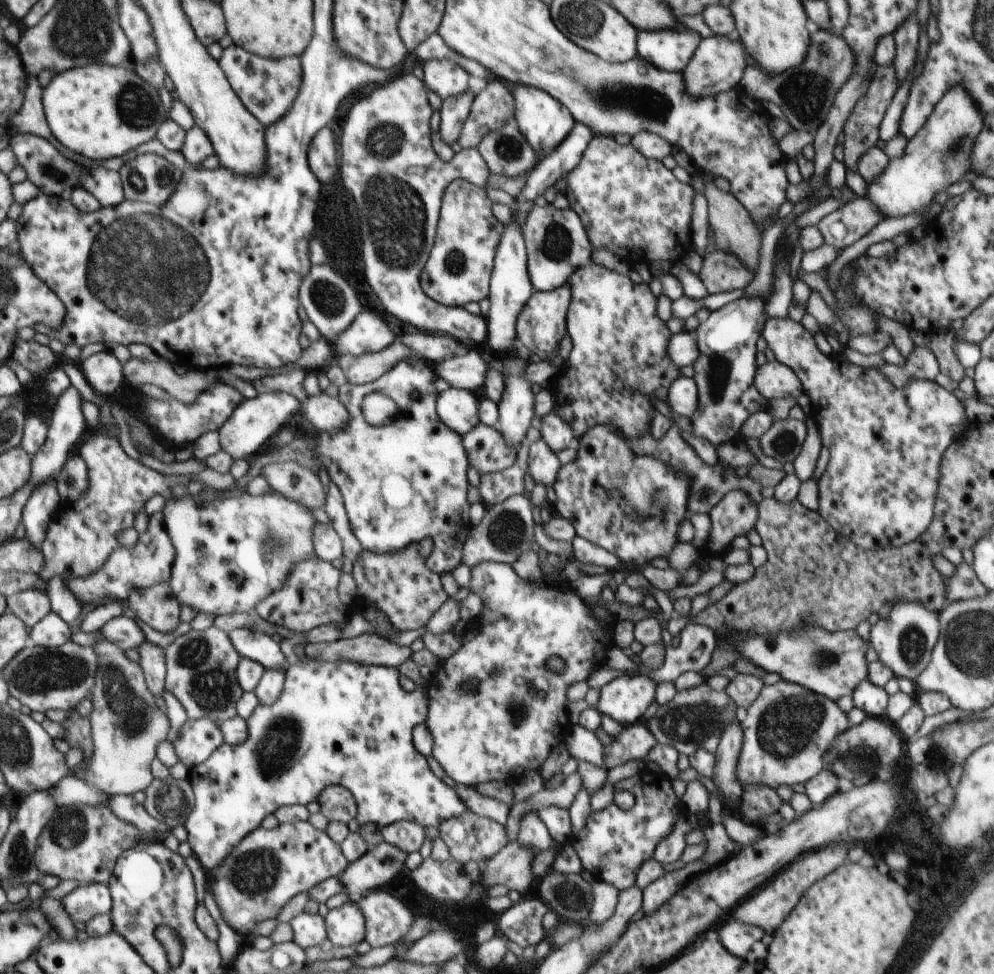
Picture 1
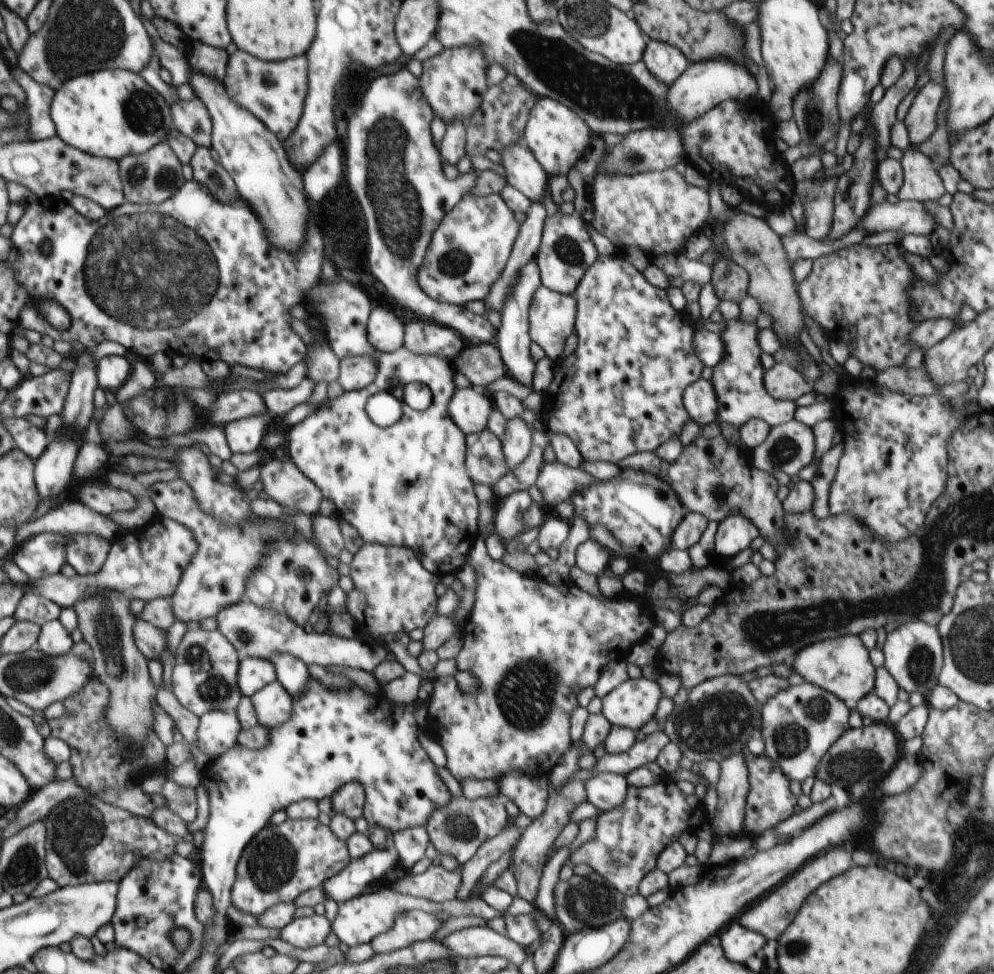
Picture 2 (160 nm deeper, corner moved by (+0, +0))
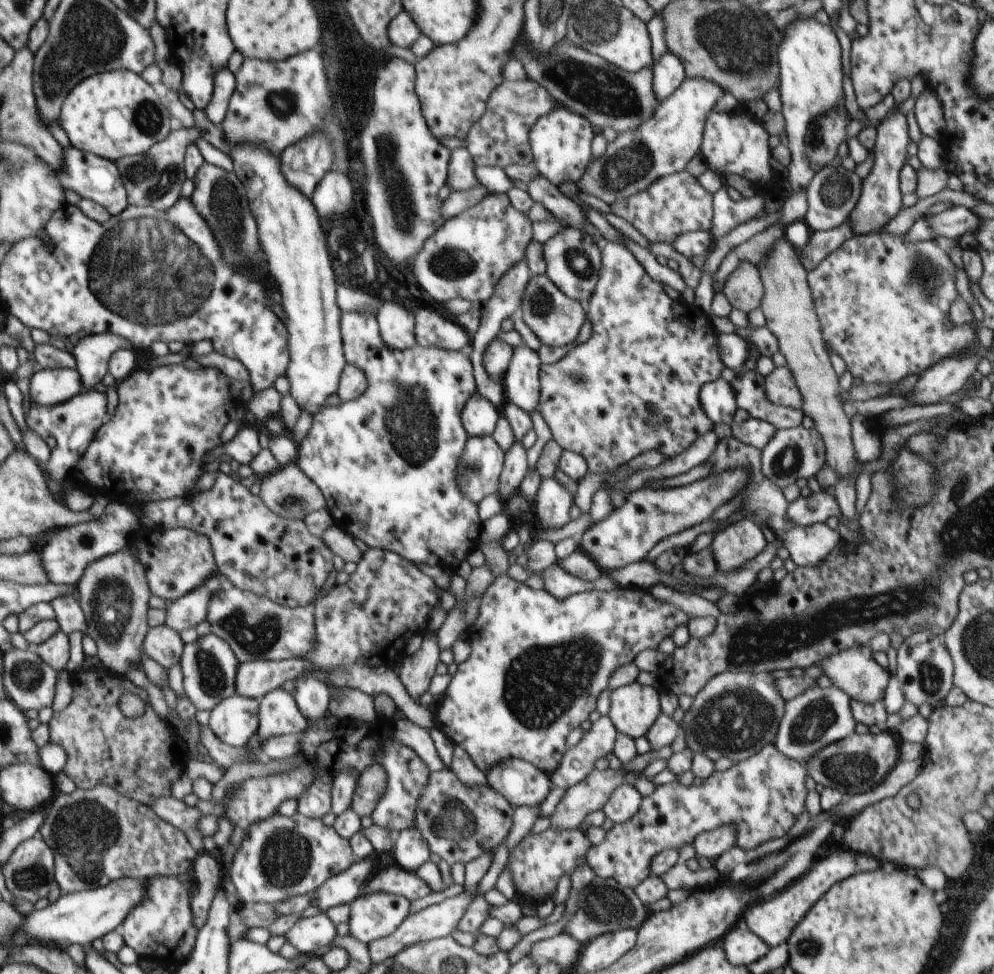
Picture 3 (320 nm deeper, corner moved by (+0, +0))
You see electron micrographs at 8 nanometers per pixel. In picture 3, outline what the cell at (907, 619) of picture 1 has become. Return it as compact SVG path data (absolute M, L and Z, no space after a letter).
M928 629L914 632L912 636L905 636L905 641L897 651L896 666L896 677L904 691L905 700L912 702L917 707L922 704L929 704L932 709L941 707L947 694L955 686L953 658L942 637Z

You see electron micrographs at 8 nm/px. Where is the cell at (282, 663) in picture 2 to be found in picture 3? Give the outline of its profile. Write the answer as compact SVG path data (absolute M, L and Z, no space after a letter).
M302 675L294 680L296 690L293 698L300 713L307 719L316 722L329 713L331 688L314 676Z

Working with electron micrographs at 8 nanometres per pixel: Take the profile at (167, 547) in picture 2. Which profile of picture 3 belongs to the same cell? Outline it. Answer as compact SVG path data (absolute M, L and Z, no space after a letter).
M176 527L171 529L146 528L136 530L129 549L146 568L146 577L153 596L175 602L190 590L204 584L218 569L209 539L194 530Z

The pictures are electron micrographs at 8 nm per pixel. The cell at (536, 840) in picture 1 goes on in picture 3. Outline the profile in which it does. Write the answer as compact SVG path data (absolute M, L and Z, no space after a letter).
M508 759L485 774L488 785L514 807L540 806L552 789L549 775L520 759Z

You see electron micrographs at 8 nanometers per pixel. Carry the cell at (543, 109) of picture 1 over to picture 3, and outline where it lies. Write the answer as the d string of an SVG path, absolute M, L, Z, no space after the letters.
M563 106L542 116L529 133L533 164L538 173L558 188L564 183L577 184L593 160L591 144L596 134L587 119Z

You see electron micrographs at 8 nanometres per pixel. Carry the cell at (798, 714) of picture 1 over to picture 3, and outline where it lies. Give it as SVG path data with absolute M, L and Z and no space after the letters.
M812 687L796 698L785 702L785 713L779 722L774 745L788 758L804 765L821 748L855 733L857 722L851 713L851 699L838 687Z

